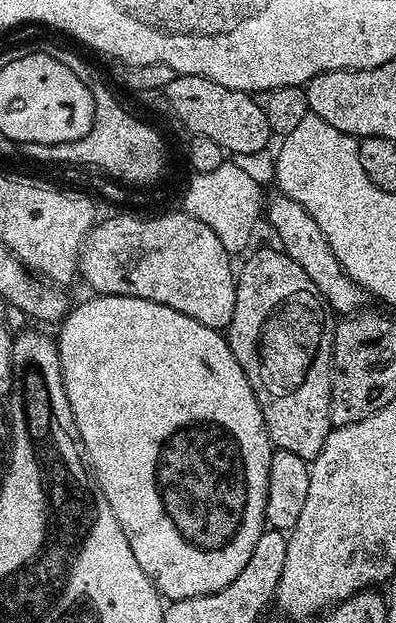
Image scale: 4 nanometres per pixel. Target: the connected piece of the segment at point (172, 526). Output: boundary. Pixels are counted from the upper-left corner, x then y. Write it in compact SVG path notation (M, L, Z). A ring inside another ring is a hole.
M97 294L89 297L93 298L79 303L78 306L76 303L65 315L59 326L61 335L56 335L55 341L67 400L75 416L75 428L81 437L81 449L91 467L93 481L103 492L107 504L111 504L111 512L115 512L115 520L119 520L119 528L123 528L123 536L127 536L131 552L135 552L139 568L147 572L162 599L194 598L219 592L227 588L231 580L239 576L239 572L243 572L247 560L251 560L251 552L255 552L255 544L259 544L259 536L267 529L265 520L267 480L275 447L269 441L269 433L255 392L239 360L235 360L226 335L222 331L207 328L199 324L199 320L191 320L191 316L183 316L183 312L175 312L175 308L167 308L151 300L114 294Z

